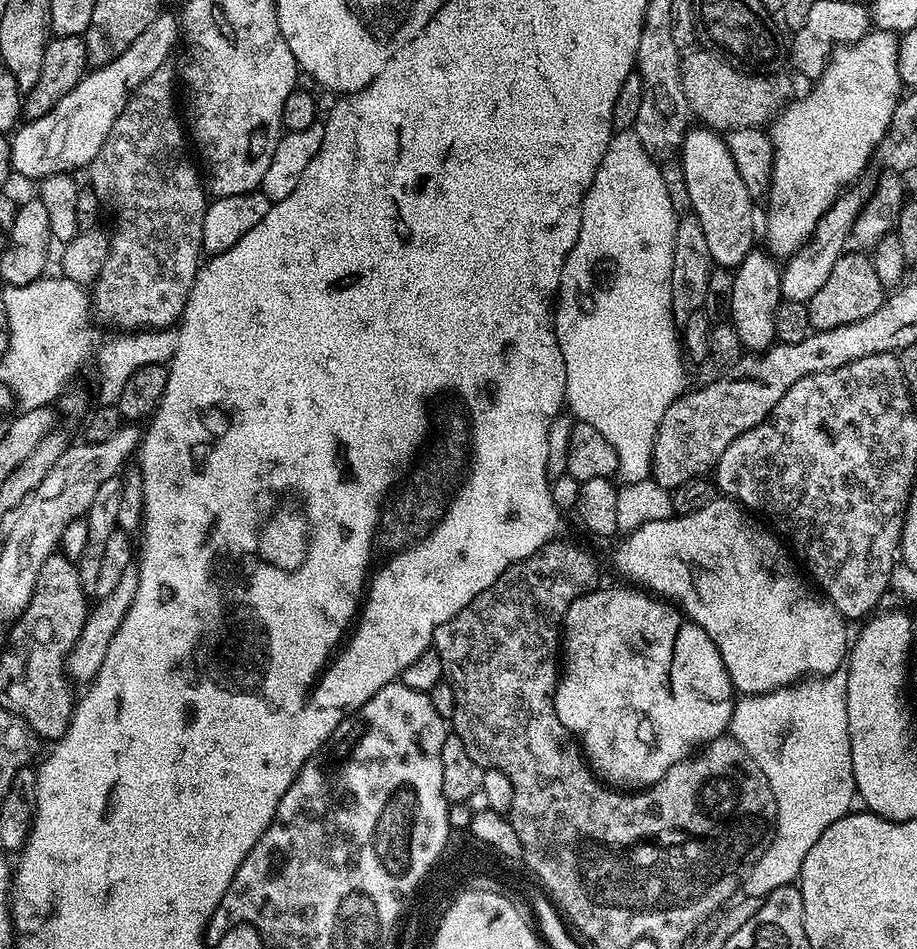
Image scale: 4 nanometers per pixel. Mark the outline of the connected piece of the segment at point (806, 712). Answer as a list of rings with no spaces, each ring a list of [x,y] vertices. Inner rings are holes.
[[[847,675],[808,678],[797,688],[781,686],[771,692],[744,694],[735,701],[730,735],[746,750],[776,803],[776,829],[764,853],[751,861],[742,880],[742,892],[762,898],[776,887],[788,886],[799,877],[810,846],[831,824],[848,815],[858,793],[850,750],[846,710]]]

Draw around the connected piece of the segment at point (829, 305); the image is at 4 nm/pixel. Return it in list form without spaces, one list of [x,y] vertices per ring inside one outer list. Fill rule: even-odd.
[[[852,250],[837,257],[823,277],[820,288],[813,296],[807,297],[808,323],[817,333],[835,333],[842,327],[858,323],[866,313],[875,313],[878,307],[884,304],[884,288],[876,277],[872,264],[864,264],[864,260],[860,260],[863,254],[863,251]]]

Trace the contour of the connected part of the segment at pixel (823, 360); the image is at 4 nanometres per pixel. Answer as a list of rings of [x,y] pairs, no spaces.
[[[810,334],[797,344],[777,342],[767,352],[759,353],[759,356],[743,357],[734,366],[734,372],[740,375],[738,377],[732,372],[700,386],[704,388],[696,388],[693,392],[692,389],[685,391],[684,395],[679,396],[672,403],[670,410],[666,410],[666,414],[662,414],[661,426],[657,431],[653,446],[651,479],[664,488],[675,490],[688,481],[703,477],[707,473],[704,472],[707,468],[708,471],[715,469],[716,461],[720,459],[721,453],[734,438],[740,437],[746,430],[763,422],[794,382],[810,373],[828,372],[830,369],[838,369],[846,364],[844,360],[834,360],[831,356],[825,355],[825,337],[823,335]]]

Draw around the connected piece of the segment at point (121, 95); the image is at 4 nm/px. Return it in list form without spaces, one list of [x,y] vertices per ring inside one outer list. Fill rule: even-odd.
[[[119,56],[109,64],[93,67],[80,81],[65,94],[58,103],[42,118],[21,123],[11,137],[12,172],[20,176],[36,176],[35,178],[51,176],[53,172],[71,173],[72,168],[87,169],[96,156],[96,150],[102,143],[106,127],[111,123],[117,109],[124,107],[132,90],[132,74],[129,63],[124,56]]]

